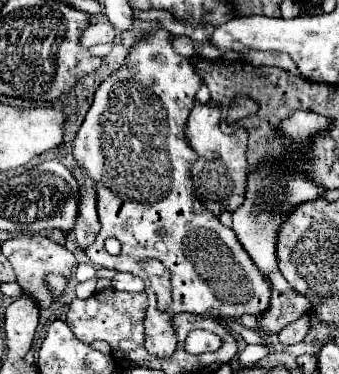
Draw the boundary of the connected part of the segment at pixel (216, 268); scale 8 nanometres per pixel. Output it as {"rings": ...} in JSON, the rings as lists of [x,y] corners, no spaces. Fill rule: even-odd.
{"rings":[[[160,27],[140,37],[130,47],[124,65],[110,77],[106,77],[96,89],[94,103],[86,113],[86,119],[72,143],[72,155],[76,165],[86,171],[94,183],[98,217],[102,225],[96,241],[90,249],[86,249],[86,255],[96,267],[132,273],[146,283],[148,309],[144,317],[144,339],[146,351],[154,357],[170,357],[176,351],[177,338],[172,328],[172,317],[176,313],[188,311],[216,319],[240,319],[246,313],[260,315],[262,311],[266,311],[272,291],[272,285],[262,279],[260,271],[256,271],[254,263],[250,263],[246,251],[242,251],[242,245],[238,243],[234,231],[230,227],[224,227],[218,217],[212,215],[194,195],[190,167],[194,165],[198,155],[188,143],[186,123],[194,107],[194,95],[198,93],[202,81],[198,79],[190,59],[174,51],[170,37],[172,33]],[[158,229],[164,229],[162,237],[156,233]],[[108,237],[116,237],[122,243],[122,251],[118,255],[110,255],[104,249],[104,241]],[[134,257],[158,257],[170,269],[172,305],[168,311],[160,313],[156,309],[156,295],[150,287],[146,273],[134,267]]]}

